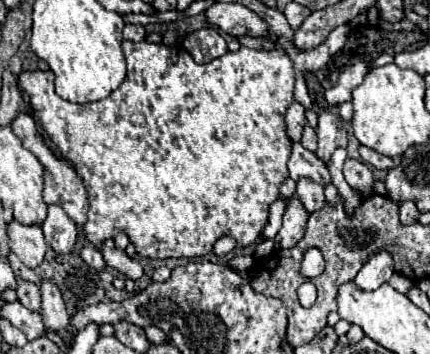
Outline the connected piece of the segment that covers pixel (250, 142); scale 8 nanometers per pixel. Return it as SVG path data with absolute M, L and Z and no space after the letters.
M145 39L139 43L123 41L123 55L127 59L127 79L121 83L119 89L115 89L107 99L95 101L95 103L83 103L73 105L65 99L61 99L55 93L55 75L53 71L23 71L19 75L21 89L29 95L31 107L35 111L35 117L39 125L45 129L45 133L53 139L53 143L59 147L61 155L71 161L77 175L83 179L89 195L89 221L83 225L85 235L93 245L101 247L105 239L113 239L119 231L125 231L129 235L129 241L137 247L137 253L141 257L149 259L167 259L167 257L199 257L213 251L213 245L219 237L231 235L235 237L237 245L245 247L259 239L263 227L267 225L269 205L279 197L279 185L283 179L289 177L287 171L287 159L291 153L291 141L285 135L285 111L293 103L293 85L295 85L295 71L291 73L291 59L281 49L249 49L241 47L239 51L231 53L227 51L223 57L213 59L211 63L197 65L191 55L181 47L169 47L169 45L153 45Z

